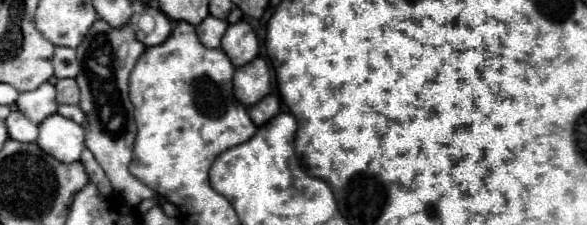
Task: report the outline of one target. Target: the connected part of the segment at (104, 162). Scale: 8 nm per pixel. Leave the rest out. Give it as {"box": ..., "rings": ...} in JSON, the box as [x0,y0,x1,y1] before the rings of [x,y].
{"box":[76,20,160,208],"rings":[[[96,20],[94,26],[90,26],[86,38],[76,48],[78,62],[80,62],[80,74],[76,76],[76,82],[80,86],[82,98],[80,108],[86,114],[86,148],[94,154],[96,162],[106,172],[114,192],[124,198],[126,204],[132,208],[138,208],[140,200],[144,198],[160,198],[160,194],[146,184],[142,184],[136,176],[130,174],[128,166],[132,162],[132,148],[136,138],[136,122],[134,122],[134,106],[128,100],[128,76],[134,68],[136,60],[144,54],[146,46],[136,40],[134,28],[130,24],[124,24],[120,28],[112,28],[104,20]]]}

